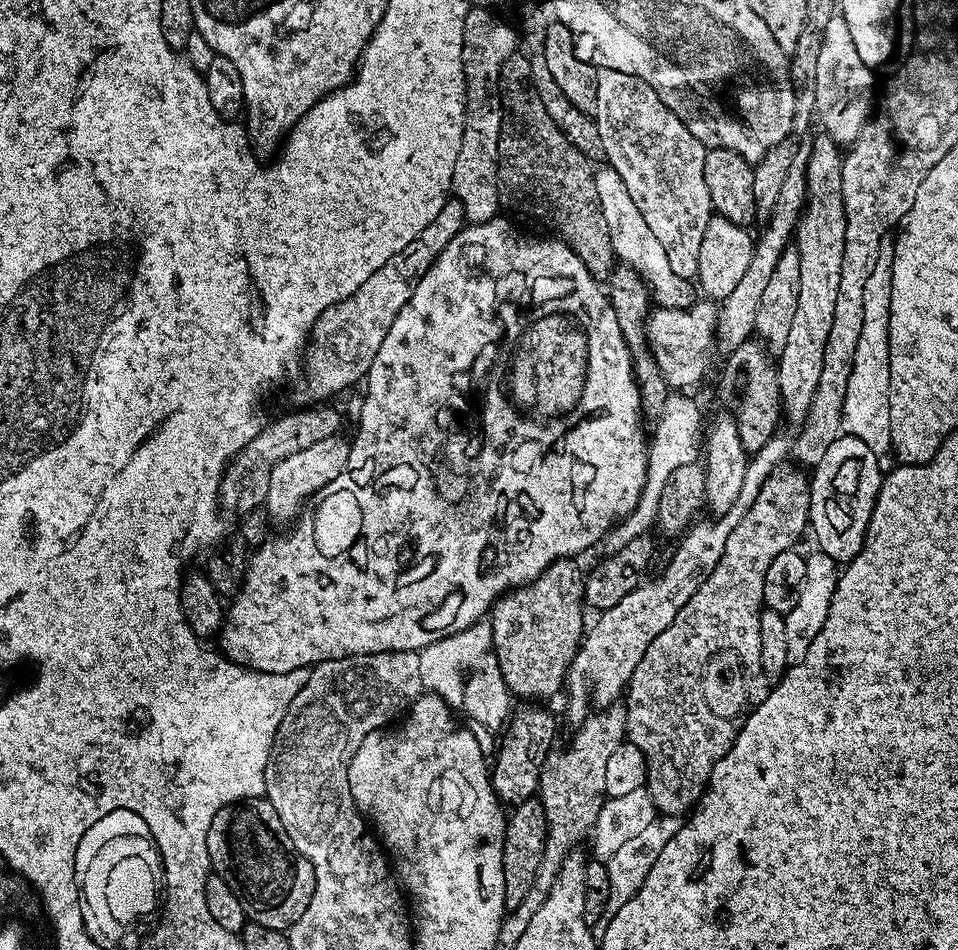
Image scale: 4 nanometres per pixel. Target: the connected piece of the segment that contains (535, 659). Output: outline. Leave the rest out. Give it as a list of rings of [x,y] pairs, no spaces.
[[[572,558],[554,561],[538,578],[534,578],[528,584],[523,584],[520,588],[505,592],[492,606],[490,613],[491,651],[498,658],[502,678],[513,697],[521,696],[524,700],[544,700],[547,696],[554,695],[559,688],[561,691],[565,687],[568,668],[586,635],[586,620],[584,624],[586,572],[576,563],[577,561]]]

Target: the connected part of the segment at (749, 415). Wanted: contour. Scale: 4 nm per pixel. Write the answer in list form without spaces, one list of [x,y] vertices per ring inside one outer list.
[[[751,338],[742,342],[723,361],[724,373],[720,376],[720,396],[732,403],[731,411],[738,426],[742,446],[751,454],[762,450],[772,436],[777,435],[776,428],[782,424],[782,405],[778,386],[777,365],[770,357],[769,349],[759,339]]]

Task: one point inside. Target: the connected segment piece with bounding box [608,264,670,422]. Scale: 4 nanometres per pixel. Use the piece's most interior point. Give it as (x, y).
(630, 300)

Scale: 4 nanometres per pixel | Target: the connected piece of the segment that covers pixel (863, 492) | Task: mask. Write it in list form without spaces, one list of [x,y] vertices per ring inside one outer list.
[[[841,434],[834,442],[830,442],[830,450],[822,454],[822,458],[810,472],[810,514],[808,522],[810,532],[816,535],[819,551],[830,554],[838,562],[847,562],[855,558],[862,550],[865,538],[868,537],[868,523],[874,510],[874,502],[880,493],[882,471],[880,472],[881,457],[870,451],[870,446],[858,438]]]

